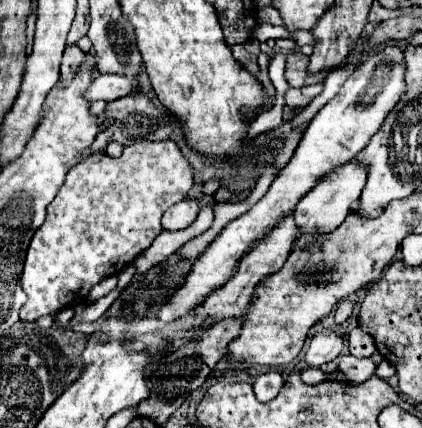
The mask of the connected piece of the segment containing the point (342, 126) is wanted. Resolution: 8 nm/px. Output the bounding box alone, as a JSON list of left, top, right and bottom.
[156,46,404,322]

